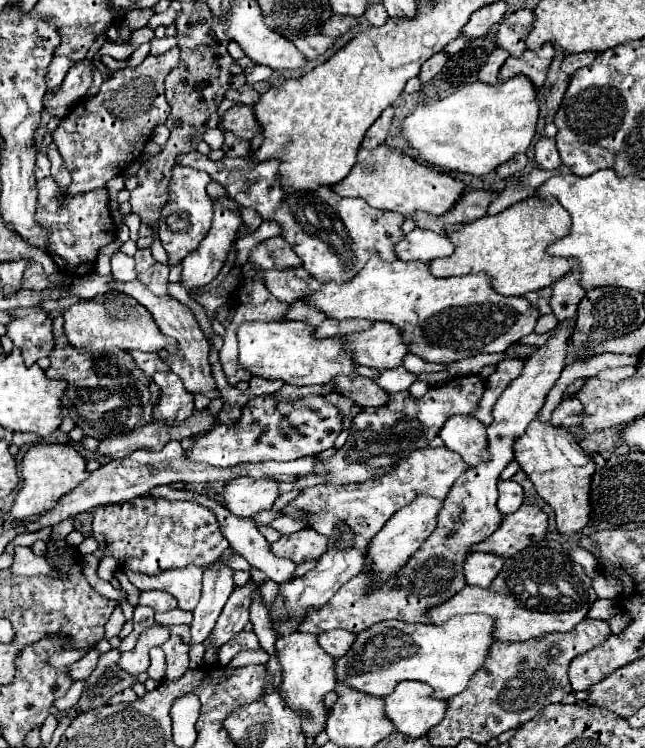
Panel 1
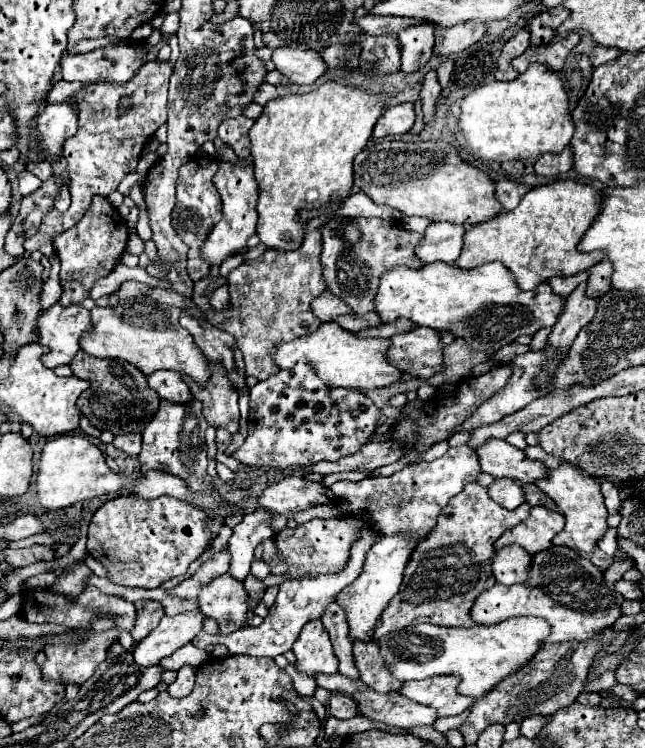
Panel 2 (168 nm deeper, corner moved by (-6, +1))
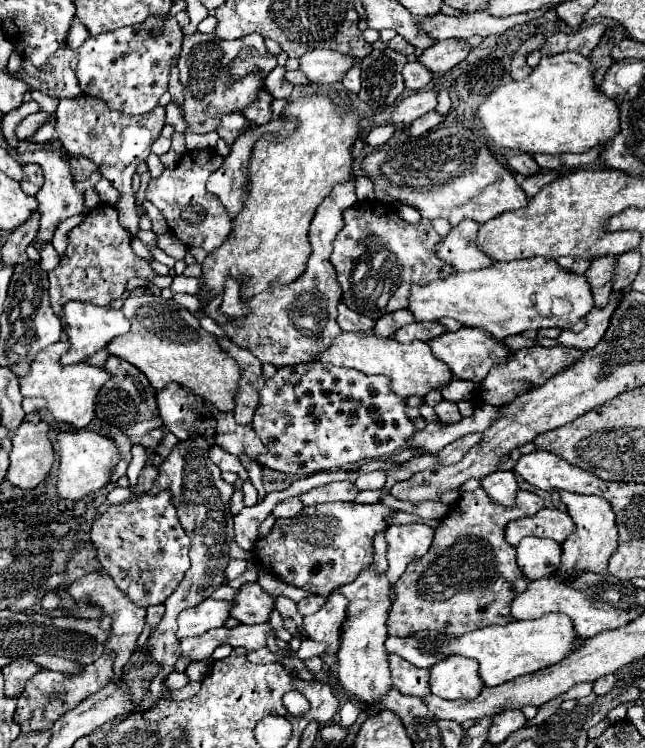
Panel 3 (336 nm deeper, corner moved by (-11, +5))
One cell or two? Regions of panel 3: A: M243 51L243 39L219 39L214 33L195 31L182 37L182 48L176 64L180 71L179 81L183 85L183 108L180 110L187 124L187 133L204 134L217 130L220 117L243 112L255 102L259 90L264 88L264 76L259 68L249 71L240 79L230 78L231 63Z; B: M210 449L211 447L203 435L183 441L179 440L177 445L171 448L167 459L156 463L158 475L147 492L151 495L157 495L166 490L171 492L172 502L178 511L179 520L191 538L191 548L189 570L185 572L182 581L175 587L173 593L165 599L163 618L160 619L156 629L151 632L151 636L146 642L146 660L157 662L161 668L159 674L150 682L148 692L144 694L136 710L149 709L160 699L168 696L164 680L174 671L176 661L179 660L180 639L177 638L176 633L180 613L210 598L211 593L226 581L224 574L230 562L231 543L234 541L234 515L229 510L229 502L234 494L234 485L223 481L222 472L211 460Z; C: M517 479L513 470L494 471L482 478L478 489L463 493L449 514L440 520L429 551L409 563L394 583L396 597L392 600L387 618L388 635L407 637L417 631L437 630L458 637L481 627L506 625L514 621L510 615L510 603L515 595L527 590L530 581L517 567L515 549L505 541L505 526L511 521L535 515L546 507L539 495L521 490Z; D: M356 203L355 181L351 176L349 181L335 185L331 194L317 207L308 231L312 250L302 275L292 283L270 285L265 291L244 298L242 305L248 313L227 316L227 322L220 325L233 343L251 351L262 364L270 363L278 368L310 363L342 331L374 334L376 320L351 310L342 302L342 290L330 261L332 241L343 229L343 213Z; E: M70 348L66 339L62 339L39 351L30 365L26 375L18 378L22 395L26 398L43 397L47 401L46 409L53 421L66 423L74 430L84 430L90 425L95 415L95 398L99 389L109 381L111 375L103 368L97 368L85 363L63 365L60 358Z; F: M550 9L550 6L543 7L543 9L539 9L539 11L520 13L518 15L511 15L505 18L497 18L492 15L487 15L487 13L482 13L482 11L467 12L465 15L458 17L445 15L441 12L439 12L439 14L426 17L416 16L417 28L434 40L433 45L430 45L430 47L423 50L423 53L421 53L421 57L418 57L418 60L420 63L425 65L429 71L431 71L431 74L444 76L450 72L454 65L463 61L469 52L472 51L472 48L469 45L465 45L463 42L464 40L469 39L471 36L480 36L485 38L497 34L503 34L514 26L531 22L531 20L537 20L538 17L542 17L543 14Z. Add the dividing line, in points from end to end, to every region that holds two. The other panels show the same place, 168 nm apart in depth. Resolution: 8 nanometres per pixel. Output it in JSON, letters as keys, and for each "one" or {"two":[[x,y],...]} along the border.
{"A":"one","B":"one","C":{"two":[[480,487],[495,502],[508,507],[515,505],[515,495],[520,489]]},"D":{"two":[[341,302],[336,306],[337,314],[335,320],[342,330]]},"E":"one","F":{"two":[[434,40],[455,38],[462,41]]}}

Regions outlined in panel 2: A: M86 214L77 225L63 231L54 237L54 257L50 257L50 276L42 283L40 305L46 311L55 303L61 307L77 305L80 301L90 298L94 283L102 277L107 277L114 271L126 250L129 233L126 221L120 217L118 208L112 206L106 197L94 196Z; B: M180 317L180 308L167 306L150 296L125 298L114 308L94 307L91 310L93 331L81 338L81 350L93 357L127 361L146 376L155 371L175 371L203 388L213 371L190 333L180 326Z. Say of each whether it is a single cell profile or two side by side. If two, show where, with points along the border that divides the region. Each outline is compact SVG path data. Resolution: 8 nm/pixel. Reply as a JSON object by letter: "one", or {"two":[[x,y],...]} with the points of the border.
{"A":{"two":[[55,254],[60,262],[58,272],[61,295],[57,302]]},"B":"one"}

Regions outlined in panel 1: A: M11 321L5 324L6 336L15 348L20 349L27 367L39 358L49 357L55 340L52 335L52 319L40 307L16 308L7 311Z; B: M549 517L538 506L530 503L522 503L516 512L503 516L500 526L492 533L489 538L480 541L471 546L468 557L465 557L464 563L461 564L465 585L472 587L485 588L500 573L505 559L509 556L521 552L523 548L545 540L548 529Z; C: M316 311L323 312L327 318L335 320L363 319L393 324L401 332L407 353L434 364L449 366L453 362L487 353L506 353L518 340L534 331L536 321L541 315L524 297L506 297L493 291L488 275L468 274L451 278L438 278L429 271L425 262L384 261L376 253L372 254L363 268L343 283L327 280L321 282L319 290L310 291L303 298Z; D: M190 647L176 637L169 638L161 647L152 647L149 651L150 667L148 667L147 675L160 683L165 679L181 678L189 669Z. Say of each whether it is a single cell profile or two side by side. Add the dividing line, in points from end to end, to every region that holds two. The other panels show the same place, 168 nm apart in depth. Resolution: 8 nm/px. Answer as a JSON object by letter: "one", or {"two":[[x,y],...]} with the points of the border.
{"A":"one","B":{"two":[[470,552],[488,552],[500,555],[504,559]]},"C":"one","D":{"two":[[161,647],[166,662],[164,672],[166,678]]}}

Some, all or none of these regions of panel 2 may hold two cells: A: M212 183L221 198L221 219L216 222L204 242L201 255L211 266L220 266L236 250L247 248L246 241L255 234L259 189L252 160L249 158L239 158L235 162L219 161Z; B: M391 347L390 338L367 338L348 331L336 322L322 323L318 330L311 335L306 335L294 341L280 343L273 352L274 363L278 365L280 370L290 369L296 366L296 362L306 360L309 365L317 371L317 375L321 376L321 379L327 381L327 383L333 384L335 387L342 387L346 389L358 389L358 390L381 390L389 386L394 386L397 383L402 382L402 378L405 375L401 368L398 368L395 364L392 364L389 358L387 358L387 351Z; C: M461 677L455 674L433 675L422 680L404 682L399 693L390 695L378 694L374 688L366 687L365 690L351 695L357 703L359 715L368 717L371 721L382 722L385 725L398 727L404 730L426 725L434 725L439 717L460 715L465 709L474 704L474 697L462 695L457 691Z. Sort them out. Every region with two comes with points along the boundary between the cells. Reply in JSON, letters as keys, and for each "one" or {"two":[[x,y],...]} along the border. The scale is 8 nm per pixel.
{"A":"one","B":"one","C":{"two":[[398,693],[416,702],[431,706],[439,716]]}}

